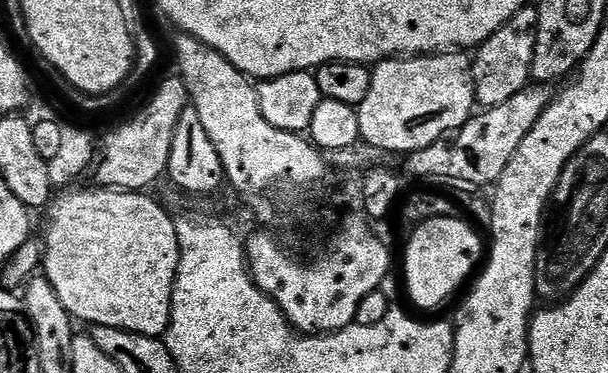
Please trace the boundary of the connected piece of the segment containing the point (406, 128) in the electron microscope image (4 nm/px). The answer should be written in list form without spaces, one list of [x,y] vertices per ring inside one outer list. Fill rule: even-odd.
[[[462,53],[383,59],[373,64],[372,89],[358,108],[361,142],[378,151],[419,151],[459,131],[476,111],[471,60]]]

